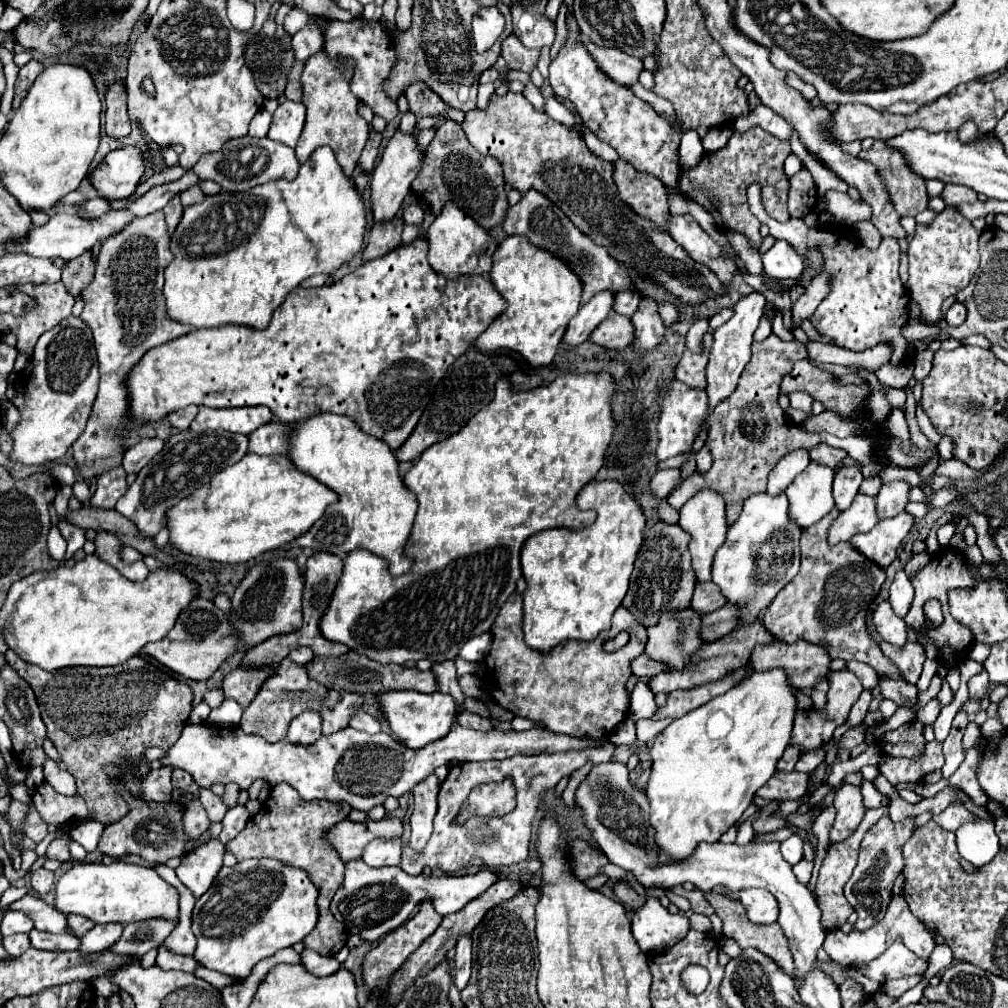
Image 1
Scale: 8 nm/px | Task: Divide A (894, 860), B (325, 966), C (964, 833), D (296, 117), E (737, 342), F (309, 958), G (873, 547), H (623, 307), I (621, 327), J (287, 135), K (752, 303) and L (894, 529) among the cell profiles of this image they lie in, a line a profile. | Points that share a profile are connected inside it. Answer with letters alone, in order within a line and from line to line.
A
B F
C
D J
E K
G L
H
I

